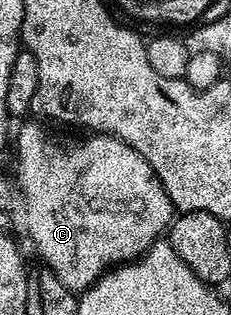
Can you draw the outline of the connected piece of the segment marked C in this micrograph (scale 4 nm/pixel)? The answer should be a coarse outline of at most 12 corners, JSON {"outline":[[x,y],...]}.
{"outline":[[18,132],[20,208],[81,294],[175,215],[114,136]]}

